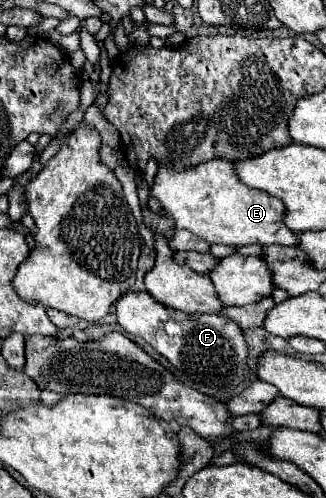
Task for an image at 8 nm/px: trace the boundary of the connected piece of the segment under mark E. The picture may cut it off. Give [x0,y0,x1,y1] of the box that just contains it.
[151,160,297,246]

